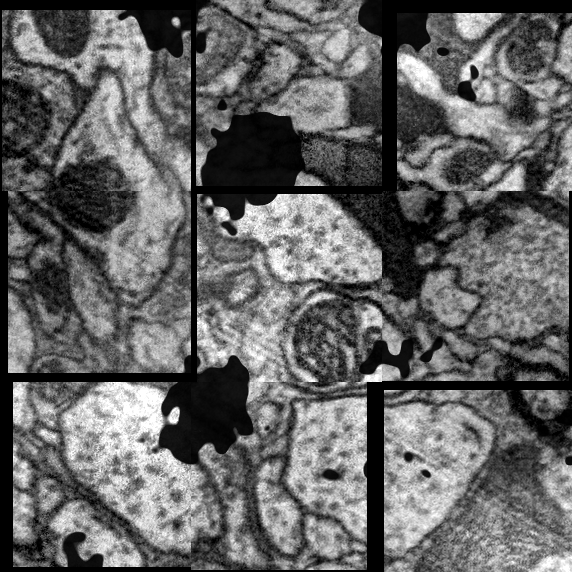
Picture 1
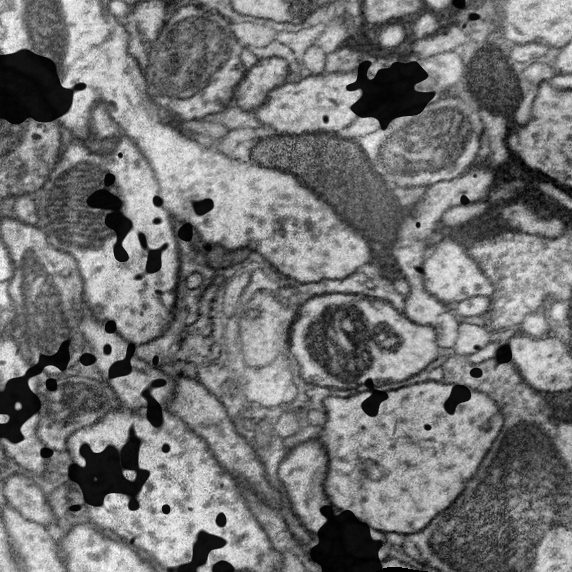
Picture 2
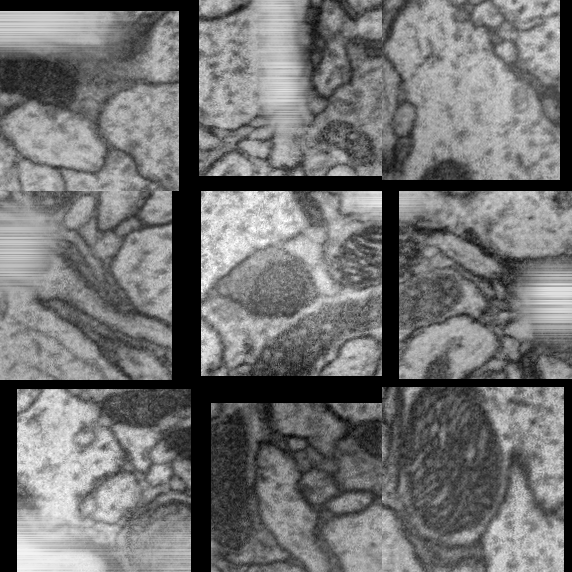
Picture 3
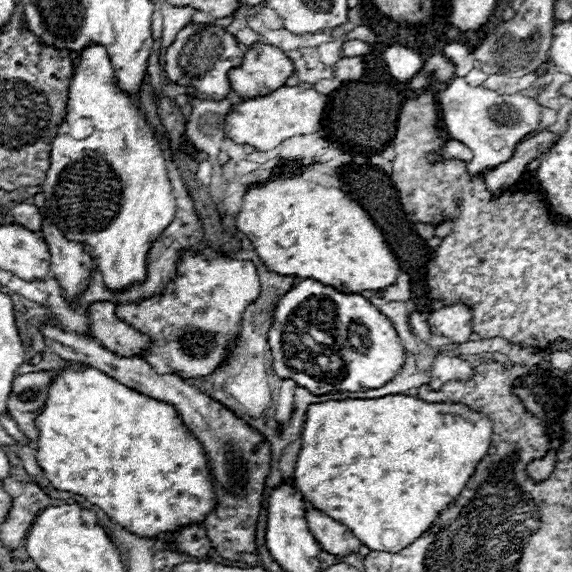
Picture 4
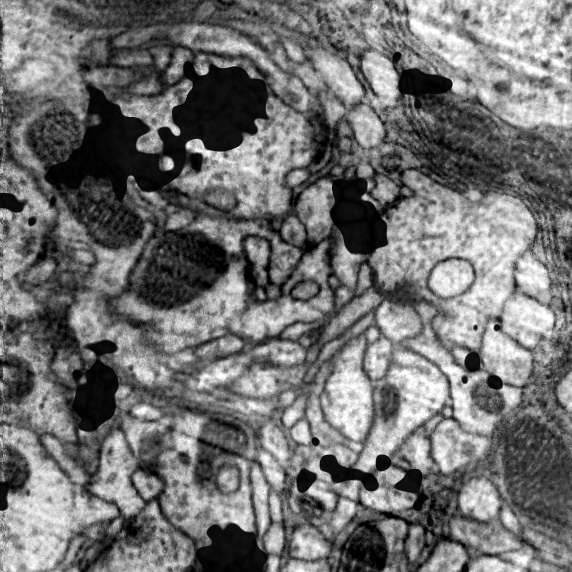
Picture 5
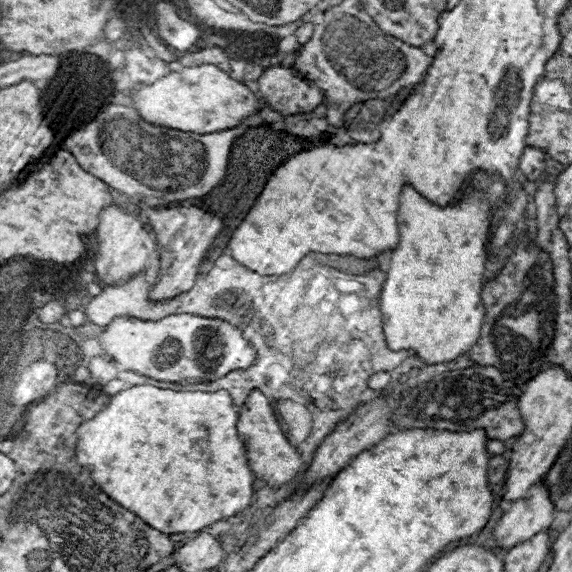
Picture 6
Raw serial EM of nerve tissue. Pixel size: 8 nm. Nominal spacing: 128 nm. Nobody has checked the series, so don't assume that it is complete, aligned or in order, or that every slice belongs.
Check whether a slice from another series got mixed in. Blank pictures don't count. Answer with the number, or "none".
5

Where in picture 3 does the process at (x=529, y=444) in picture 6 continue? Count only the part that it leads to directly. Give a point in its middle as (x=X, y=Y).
(x=284, y=511)

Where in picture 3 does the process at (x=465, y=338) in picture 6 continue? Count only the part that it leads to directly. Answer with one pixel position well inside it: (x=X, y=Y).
(x=528, y=553)

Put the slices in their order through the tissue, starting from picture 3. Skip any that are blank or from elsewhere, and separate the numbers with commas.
3, 6, 2, 1, 4

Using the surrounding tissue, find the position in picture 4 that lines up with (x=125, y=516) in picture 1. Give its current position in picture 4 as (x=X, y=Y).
(x=113, y=522)

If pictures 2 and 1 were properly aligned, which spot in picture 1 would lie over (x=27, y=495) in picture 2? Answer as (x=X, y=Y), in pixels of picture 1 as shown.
(x=26, y=472)

